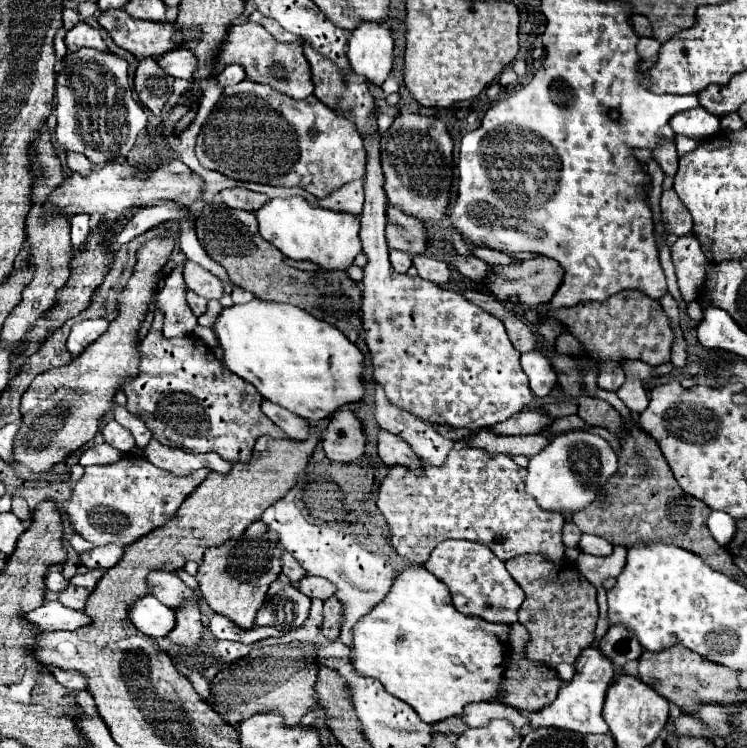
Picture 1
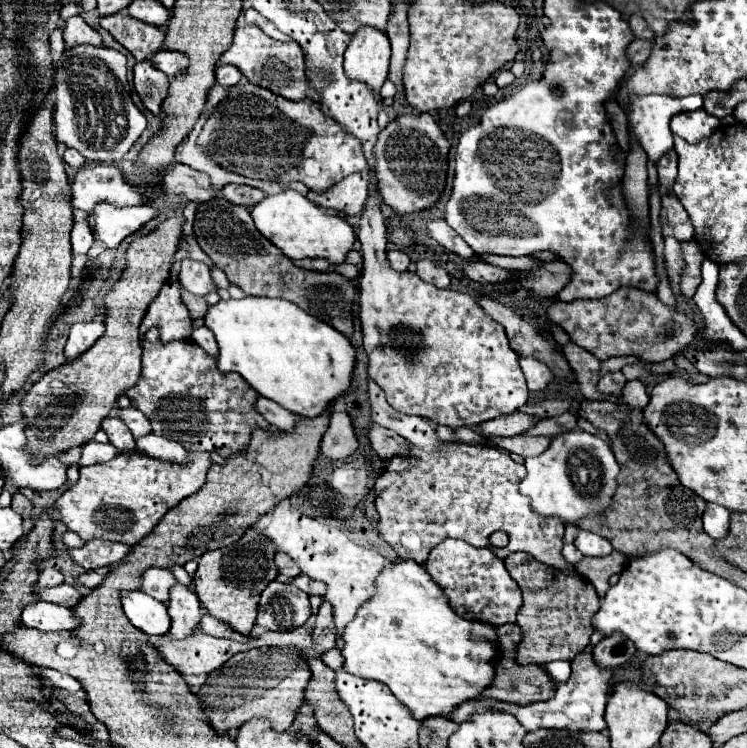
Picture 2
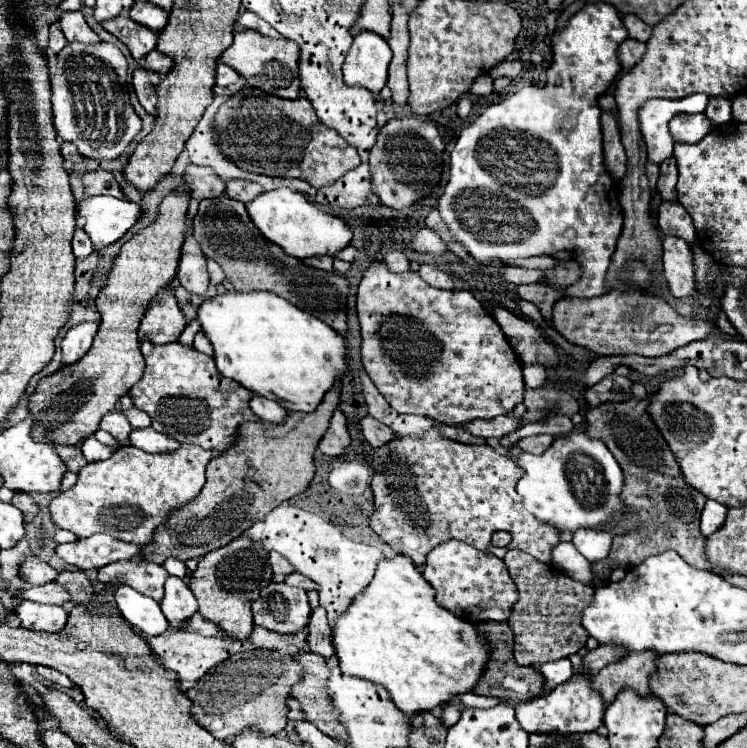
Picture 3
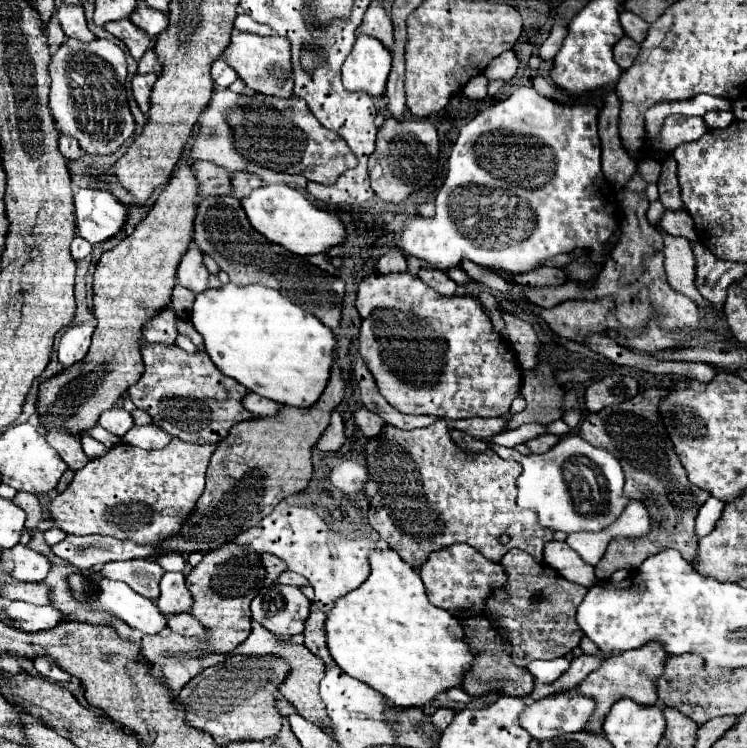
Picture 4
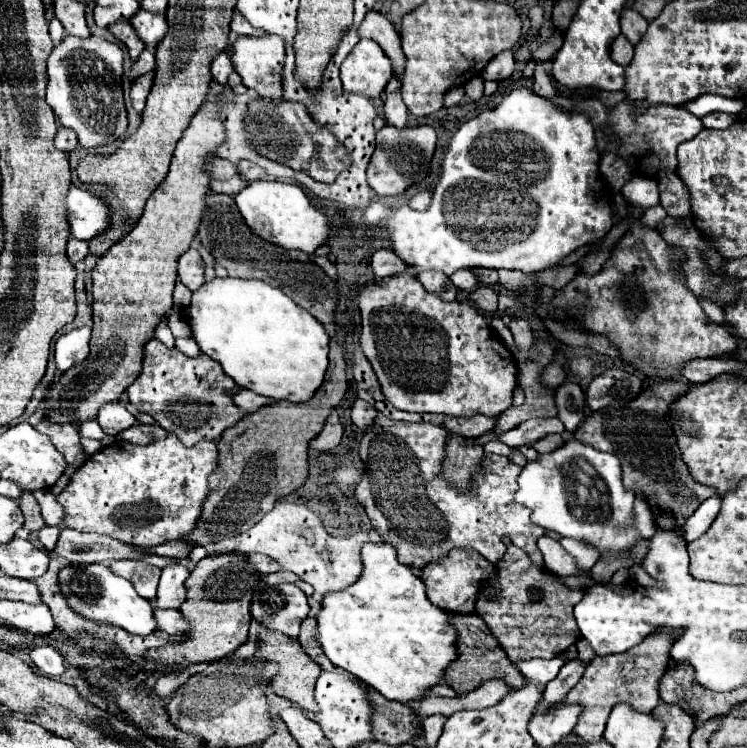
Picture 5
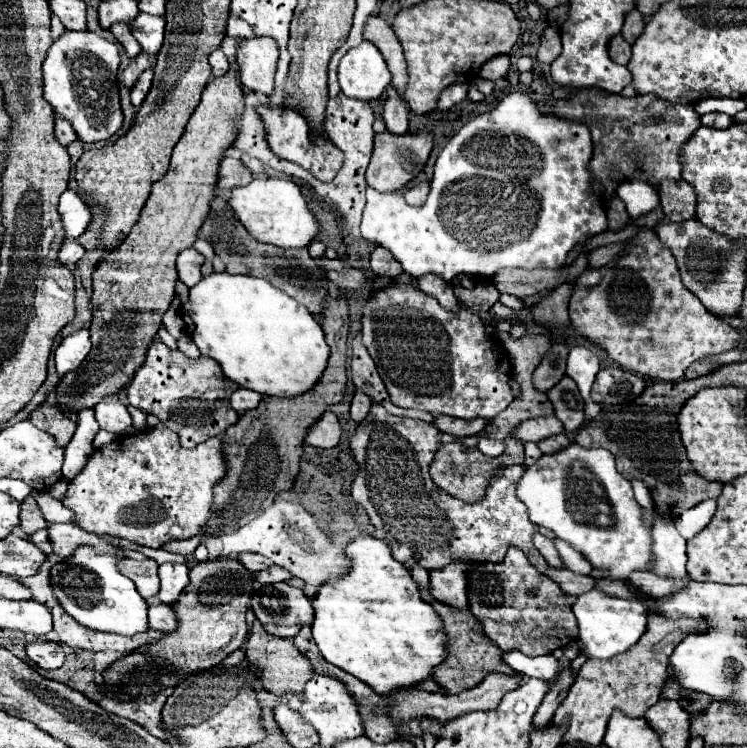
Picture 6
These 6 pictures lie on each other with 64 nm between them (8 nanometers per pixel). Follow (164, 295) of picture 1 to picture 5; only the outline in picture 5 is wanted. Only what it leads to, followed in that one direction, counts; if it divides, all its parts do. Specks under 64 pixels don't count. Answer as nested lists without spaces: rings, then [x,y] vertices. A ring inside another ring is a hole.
[[[166,318],[160,320],[160,324],[156,326],[152,338],[154,338],[154,340],[160,340],[160,342],[166,344],[168,348],[174,348],[174,336],[172,336],[172,332],[170,332],[170,328],[168,328],[168,320],[166,320]]]

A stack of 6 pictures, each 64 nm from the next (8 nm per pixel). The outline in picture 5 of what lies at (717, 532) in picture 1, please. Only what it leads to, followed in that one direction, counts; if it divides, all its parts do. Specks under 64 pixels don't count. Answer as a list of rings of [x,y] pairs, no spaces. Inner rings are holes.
[[[712,496],[706,502],[702,502],[702,506],[688,518],[684,525],[683,532],[686,542],[694,541],[710,528],[710,524],[720,512],[720,504],[722,504],[720,496]]]

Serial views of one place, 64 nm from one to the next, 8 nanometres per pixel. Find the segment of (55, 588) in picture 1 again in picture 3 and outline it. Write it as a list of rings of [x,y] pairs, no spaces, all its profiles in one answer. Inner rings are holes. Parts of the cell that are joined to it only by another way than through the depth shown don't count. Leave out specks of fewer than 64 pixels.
[[[26,556],[20,562],[18,572],[20,572],[20,578],[32,586],[44,586],[48,582],[54,582],[54,578],[58,576],[58,570],[42,562],[38,556]]]

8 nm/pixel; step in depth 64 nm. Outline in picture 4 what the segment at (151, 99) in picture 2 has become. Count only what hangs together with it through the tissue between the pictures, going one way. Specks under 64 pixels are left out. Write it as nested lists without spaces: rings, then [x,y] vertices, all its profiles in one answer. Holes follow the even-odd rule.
[[[136,74],[132,80],[134,98],[144,114],[150,110],[150,92],[152,92],[156,78],[158,78],[158,74]]]

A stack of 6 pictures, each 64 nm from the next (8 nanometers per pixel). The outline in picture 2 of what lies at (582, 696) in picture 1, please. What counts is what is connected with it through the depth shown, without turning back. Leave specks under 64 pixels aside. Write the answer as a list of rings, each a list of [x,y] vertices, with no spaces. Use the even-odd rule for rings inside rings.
[[[580,652],[572,660],[572,676],[568,682],[560,682],[556,688],[556,696],[546,702],[536,702],[528,706],[516,706],[516,704],[504,704],[500,702],[500,708],[504,712],[512,712],[518,722],[530,732],[538,729],[570,730],[570,732],[588,732],[596,730],[602,732],[606,728],[604,722],[604,708],[608,702],[610,686],[608,680],[612,678],[612,670],[598,668],[598,664],[592,658],[592,652]]]

